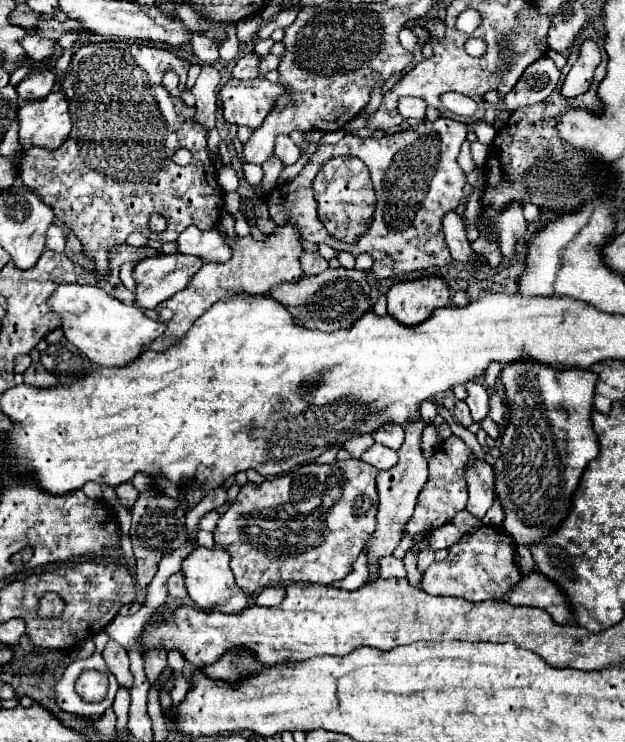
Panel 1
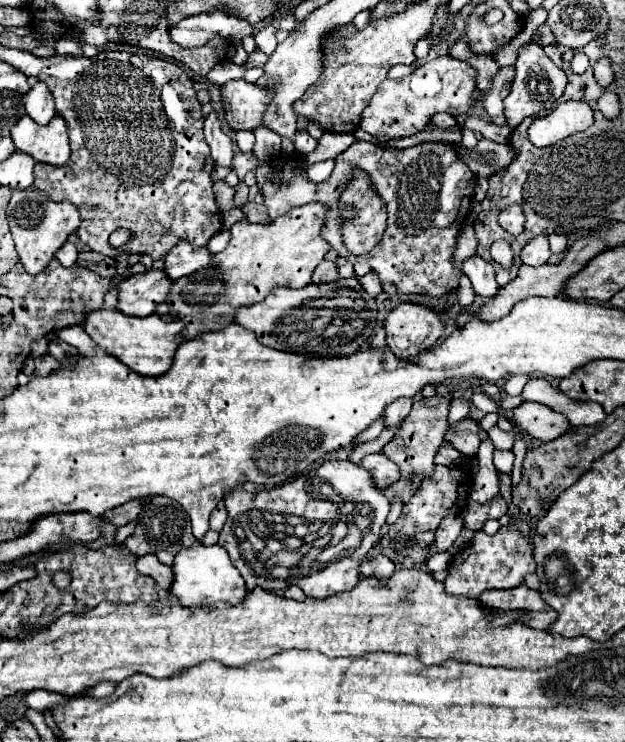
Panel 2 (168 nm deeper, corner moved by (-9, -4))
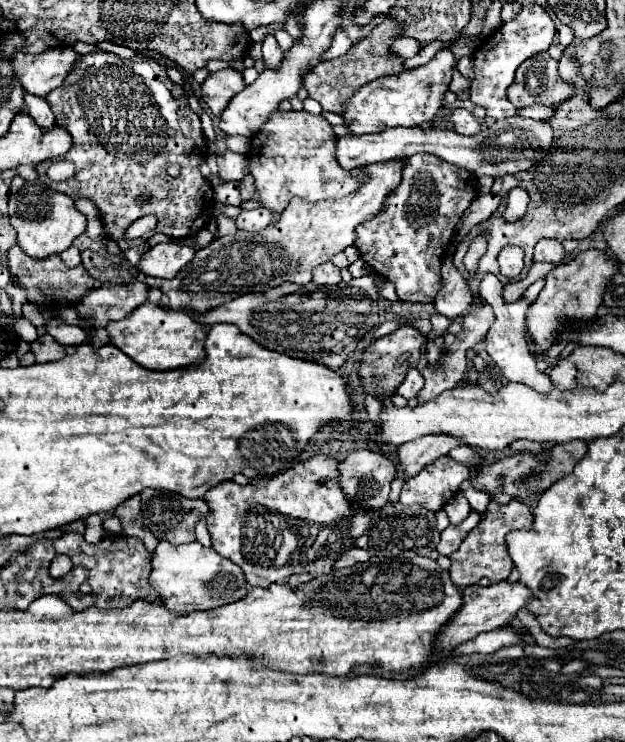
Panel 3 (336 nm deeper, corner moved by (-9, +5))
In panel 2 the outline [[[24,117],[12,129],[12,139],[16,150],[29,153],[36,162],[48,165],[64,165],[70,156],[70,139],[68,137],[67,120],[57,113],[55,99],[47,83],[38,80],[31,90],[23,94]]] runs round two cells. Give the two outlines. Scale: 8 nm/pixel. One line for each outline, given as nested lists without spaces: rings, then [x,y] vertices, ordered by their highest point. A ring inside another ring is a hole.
[[[38,80],[31,90],[23,94],[26,114],[40,125],[46,125],[56,115],[55,99],[47,83]]]
[[[56,113],[49,123],[40,125],[25,114],[12,129],[16,150],[29,153],[36,162],[64,165],[70,156],[67,120]]]

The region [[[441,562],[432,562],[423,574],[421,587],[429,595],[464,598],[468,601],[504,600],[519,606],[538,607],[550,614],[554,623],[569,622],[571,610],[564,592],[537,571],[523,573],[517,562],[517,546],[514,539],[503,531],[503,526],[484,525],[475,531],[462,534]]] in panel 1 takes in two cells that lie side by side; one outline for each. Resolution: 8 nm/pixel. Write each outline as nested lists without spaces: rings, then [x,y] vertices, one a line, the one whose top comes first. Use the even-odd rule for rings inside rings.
[[[484,525],[475,531],[462,534],[441,562],[432,562],[423,574],[421,587],[429,595],[464,598],[468,601],[504,600],[509,590],[517,586],[523,572],[517,562],[514,539],[503,531],[503,526]]]
[[[537,571],[523,573],[522,579],[505,595],[504,602],[519,606],[538,607],[550,614],[554,623],[569,622],[571,610],[564,592]]]

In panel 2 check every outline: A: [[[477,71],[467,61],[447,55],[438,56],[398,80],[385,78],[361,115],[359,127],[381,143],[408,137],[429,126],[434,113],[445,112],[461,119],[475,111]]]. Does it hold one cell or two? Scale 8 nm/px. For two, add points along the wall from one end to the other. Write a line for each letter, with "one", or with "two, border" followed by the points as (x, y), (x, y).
A: one

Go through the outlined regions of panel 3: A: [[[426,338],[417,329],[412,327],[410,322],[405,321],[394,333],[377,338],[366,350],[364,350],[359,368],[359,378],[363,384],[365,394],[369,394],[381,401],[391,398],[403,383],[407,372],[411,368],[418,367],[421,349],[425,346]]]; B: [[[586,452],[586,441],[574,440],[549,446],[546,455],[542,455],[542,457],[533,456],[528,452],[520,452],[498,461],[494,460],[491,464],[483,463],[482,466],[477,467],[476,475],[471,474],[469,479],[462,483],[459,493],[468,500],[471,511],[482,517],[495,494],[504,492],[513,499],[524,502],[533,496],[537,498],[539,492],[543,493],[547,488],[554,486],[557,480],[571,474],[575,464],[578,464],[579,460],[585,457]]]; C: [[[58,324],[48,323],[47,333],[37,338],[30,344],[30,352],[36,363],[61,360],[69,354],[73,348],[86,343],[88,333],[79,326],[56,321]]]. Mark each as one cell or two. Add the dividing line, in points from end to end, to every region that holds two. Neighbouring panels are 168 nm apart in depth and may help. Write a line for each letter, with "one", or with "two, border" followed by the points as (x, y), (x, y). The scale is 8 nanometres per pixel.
A: one
B: two, border (469, 479), (476, 489), (481, 489), (491, 496)
C: two, border (47, 333), (59, 343), (70, 350)

